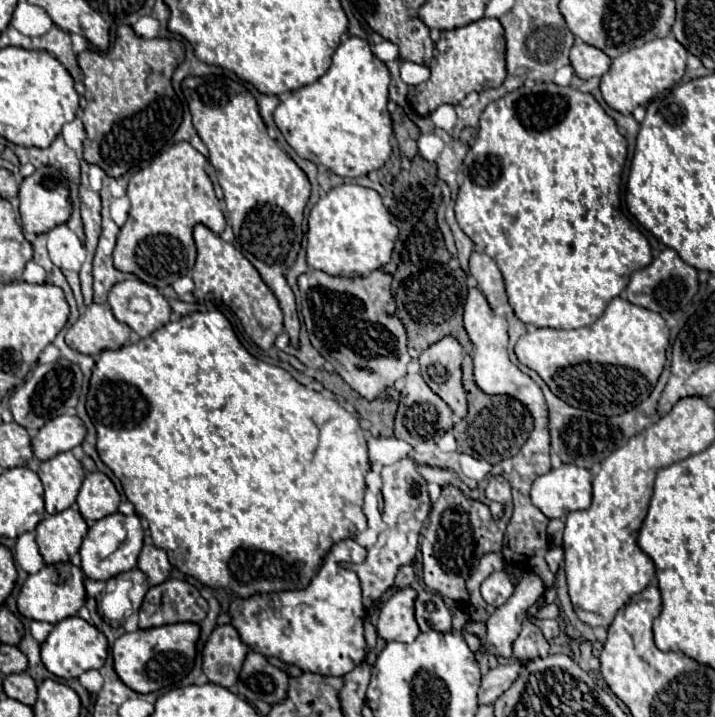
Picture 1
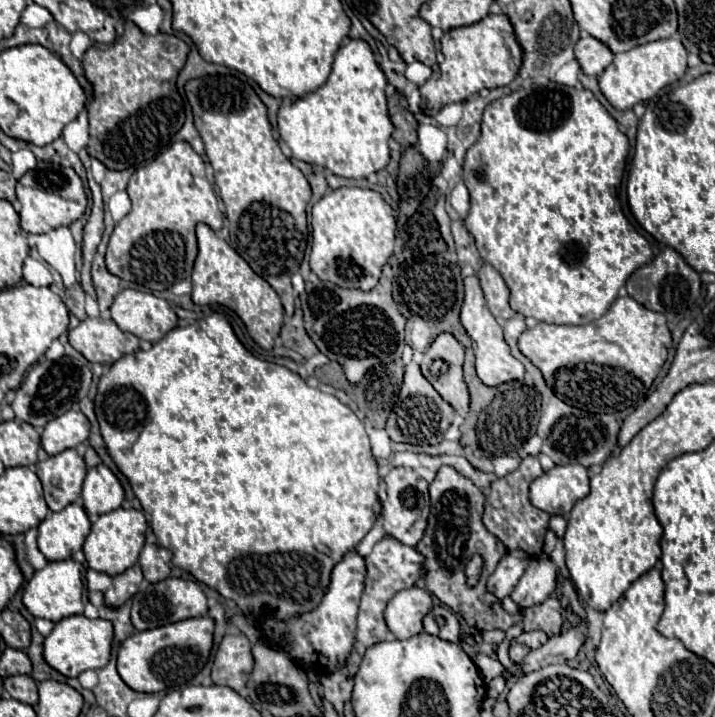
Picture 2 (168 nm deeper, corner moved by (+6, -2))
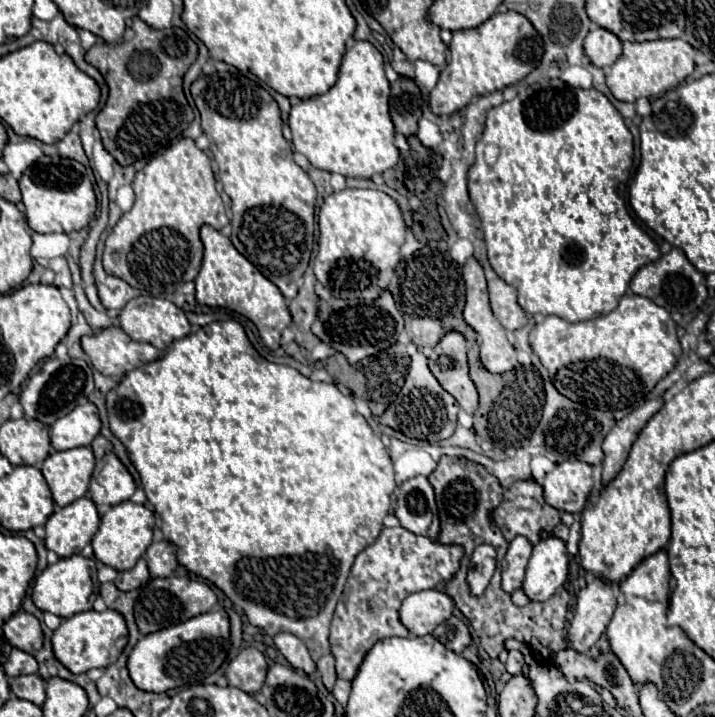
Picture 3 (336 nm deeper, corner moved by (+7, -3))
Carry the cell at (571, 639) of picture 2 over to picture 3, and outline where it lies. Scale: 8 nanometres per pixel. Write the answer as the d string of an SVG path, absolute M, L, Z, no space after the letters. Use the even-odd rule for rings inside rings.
M591 578L577 598L575 618L569 628L571 648L579 652L589 652L589 648L605 632L615 606L617 598L613 584L601 578Z

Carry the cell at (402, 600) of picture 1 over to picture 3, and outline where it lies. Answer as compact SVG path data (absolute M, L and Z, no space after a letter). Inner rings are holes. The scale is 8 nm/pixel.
M443 590L415 592L401 604L401 622L413 636L427 636L453 616L455 602Z

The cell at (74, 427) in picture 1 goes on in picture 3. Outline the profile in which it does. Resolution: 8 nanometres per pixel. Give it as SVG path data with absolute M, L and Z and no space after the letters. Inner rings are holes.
M87 402L83 406L77 406L67 416L59 418L51 426L51 446L55 450L69 450L79 446L89 446L93 438L101 430L101 420L97 406L93 402Z

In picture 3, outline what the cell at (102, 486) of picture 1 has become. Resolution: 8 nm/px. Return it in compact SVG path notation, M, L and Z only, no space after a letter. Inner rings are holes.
M115 452L105 454L93 472L89 496L95 504L121 504L135 492L135 480Z

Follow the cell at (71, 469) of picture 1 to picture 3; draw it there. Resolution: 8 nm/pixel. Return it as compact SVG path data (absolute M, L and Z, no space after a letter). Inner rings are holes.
M87 446L53 452L43 462L43 476L51 488L57 506L67 506L87 494L89 480L95 468L93 450Z

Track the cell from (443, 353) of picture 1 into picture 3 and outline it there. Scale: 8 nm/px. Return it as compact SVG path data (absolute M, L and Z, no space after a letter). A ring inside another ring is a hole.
M449 332L429 354L429 368L439 384L455 396L459 406L473 414L479 406L479 394L469 378L467 340L459 332Z

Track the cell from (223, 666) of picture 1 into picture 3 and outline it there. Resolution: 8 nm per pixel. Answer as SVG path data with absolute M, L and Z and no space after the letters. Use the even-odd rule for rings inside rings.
M243 648L229 664L227 678L229 686L241 688L243 692L255 694L261 690L267 676L267 660L257 648Z

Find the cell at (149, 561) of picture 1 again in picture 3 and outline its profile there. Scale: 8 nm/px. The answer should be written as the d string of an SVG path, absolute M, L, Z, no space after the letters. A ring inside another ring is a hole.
M169 540L153 542L147 548L147 564L153 578L157 576L171 576L171 572L177 568L177 550Z

